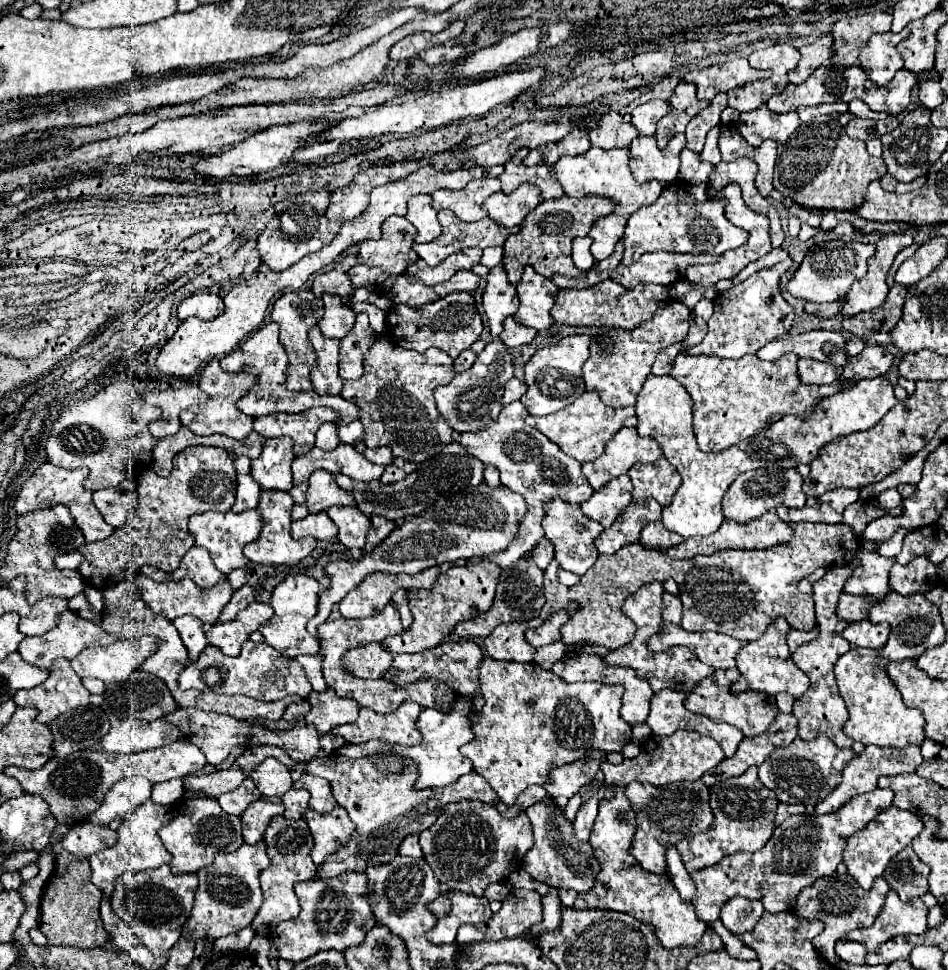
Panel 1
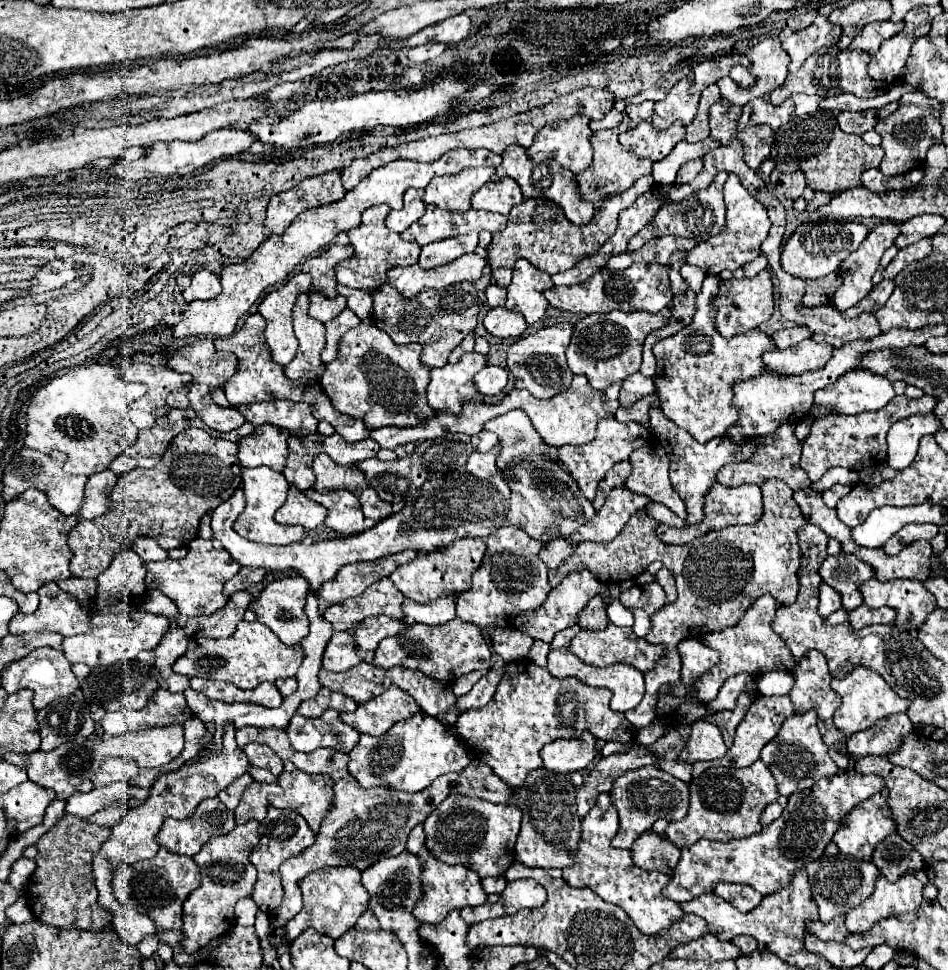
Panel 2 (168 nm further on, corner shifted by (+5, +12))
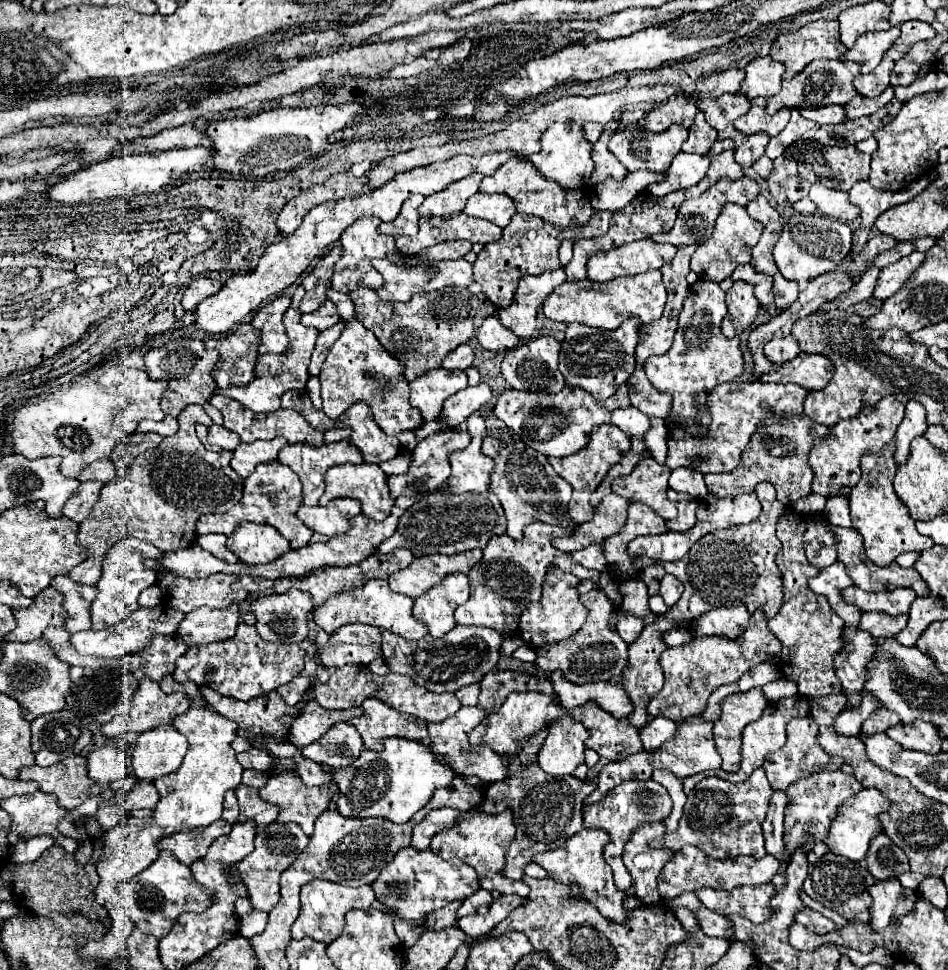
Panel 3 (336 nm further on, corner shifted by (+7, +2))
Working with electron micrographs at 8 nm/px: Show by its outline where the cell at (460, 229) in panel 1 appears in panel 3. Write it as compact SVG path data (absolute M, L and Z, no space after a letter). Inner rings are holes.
M457 214L451 218L419 218L419 232L417 236L397 236L395 244L397 250L405 254L419 254L421 250L451 242L451 240L469 240L479 244L489 244L501 238L501 228L489 220L473 218L467 214Z

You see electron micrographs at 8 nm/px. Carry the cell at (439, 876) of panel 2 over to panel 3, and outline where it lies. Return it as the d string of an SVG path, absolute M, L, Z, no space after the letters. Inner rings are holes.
M401 850L391 864L387 864L379 878L371 884L377 902L397 910L403 920L423 920L427 914L447 906L453 900L465 900L479 890L479 878L471 866L461 860L443 860L431 850Z

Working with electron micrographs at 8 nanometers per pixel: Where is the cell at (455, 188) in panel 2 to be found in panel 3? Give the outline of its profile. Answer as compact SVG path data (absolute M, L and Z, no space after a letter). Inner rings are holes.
M469 174L457 182L453 182L453 186L431 194L423 200L423 204L417 208L421 216L443 216L449 218L453 214L463 212L465 202L479 190L479 184L483 180L483 174Z

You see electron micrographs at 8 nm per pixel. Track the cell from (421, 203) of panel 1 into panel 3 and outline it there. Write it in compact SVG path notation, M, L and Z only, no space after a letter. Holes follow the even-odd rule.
M417 194L413 198L409 198L399 216L393 220L393 222L383 222L377 230L381 234L391 234L391 236L415 236L417 234L417 220L419 220L419 214L417 214L417 206L423 202L423 196Z

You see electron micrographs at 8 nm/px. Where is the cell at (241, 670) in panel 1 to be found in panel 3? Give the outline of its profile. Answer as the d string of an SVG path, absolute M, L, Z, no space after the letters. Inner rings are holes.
M239 624L237 634L225 642L212 642L207 646L193 646L188 649L179 660L177 660L177 668L173 672L173 678L177 678L179 682L191 680L197 686L209 686L213 690L217 690L223 696L231 696L237 700L251 700L257 698L261 694L269 694L271 690L275 690L281 684L291 682L301 670L303 670L303 658L305 658L305 650L299 644L275 644L275 642L265 642L257 632L255 626L247 626L247 624Z

